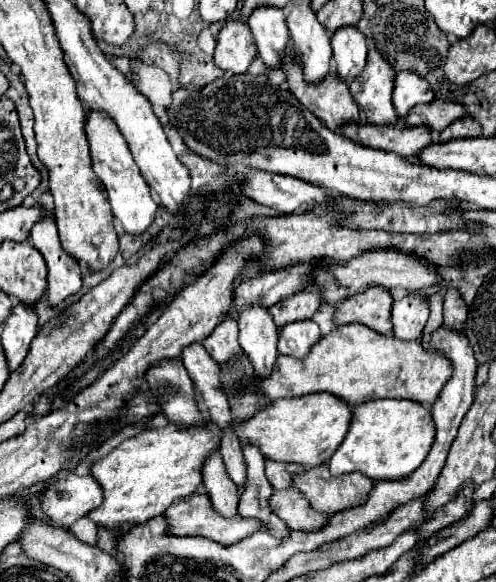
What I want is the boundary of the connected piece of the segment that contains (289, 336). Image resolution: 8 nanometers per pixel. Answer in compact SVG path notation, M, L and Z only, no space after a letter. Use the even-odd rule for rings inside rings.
M312 320L292 322L280 330L278 338L278 352L288 354L294 358L304 358L312 350L312 346L320 340L320 328Z

